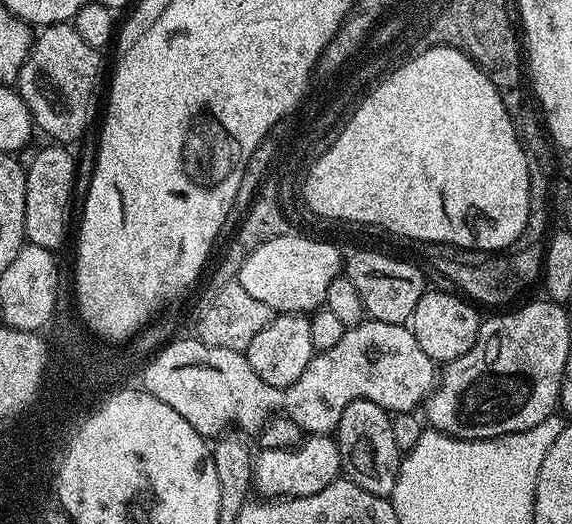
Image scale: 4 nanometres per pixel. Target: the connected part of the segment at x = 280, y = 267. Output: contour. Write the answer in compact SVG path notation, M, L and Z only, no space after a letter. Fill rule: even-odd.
M276 237L251 251L236 275L238 281L259 303L267 303L274 314L312 314L322 308L327 287L343 269L343 253L329 241L316 241L313 237Z

